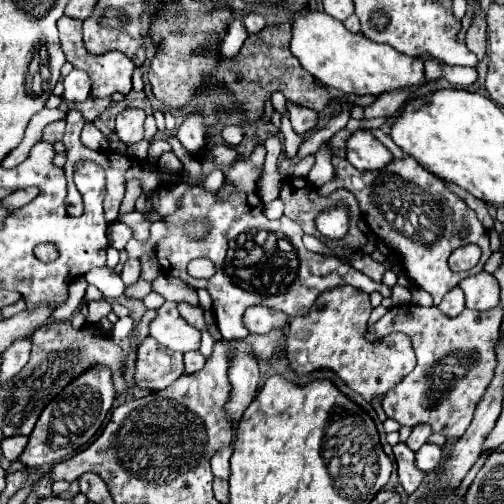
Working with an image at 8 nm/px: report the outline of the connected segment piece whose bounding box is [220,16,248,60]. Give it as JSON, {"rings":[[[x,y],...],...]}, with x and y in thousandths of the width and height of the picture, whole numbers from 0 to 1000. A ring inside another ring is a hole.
{"rings":[[[476,32],[476,36],[468,36],[468,40],[456,48],[452,67],[448,67],[448,75],[440,79],[440,87],[437,87],[437,107],[440,107],[440,115],[444,115],[444,119],[464,119],[464,115],[472,111],[480,87],[484,87],[484,79],[488,79],[488,71],[492,71],[492,67],[484,63],[484,48],[480,48],[480,32]]]}

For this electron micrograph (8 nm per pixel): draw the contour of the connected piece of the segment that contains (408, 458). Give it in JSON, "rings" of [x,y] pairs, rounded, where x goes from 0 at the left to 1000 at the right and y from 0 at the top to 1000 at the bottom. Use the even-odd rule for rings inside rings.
{"rings":[[[790,877],[782,885],[782,905],[786,905],[786,917],[790,917],[794,960],[806,972],[806,980],[817,980],[837,960],[845,937],[837,937],[825,925],[825,897],[813,893],[802,877]]]}

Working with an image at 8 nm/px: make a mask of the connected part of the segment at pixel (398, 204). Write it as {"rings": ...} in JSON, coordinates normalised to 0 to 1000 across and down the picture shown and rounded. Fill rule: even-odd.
{"rings":[[[659,310],[659,325],[667,333],[667,353],[635,369],[635,385],[655,385],[667,373],[698,377],[714,401],[714,417],[726,444],[754,476],[762,476],[762,484],[770,484],[774,500],[790,508],[790,524],[802,532],[813,560],[845,575],[861,591],[865,607],[873,603],[877,587],[889,575],[897,575],[917,552],[944,544],[960,532],[976,496],[972,496],[964,456],[952,444],[944,421],[933,417],[921,405],[921,397],[913,397],[909,401],[913,456],[905,456],[901,417],[889,397],[889,393],[901,393],[897,377],[881,357],[873,357],[869,349],[861,349],[857,341],[825,325],[825,317],[817,317],[813,310],[782,313],[770,329],[754,337],[706,337],[698,333],[698,325],[690,325],[687,313],[671,313],[671,310]],[[917,456],[929,456],[925,480],[940,480],[956,492],[956,512],[940,528],[940,536],[909,544],[889,532],[885,516],[897,496],[921,484],[921,472],[913,472]]]}

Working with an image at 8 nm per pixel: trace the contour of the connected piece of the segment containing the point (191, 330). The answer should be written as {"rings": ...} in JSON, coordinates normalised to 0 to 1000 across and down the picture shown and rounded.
{"rings":[[[325,599],[310,615],[310,631],[298,639],[298,667],[333,694],[373,698],[393,694],[397,655],[377,647],[349,611],[349,599]]]}

